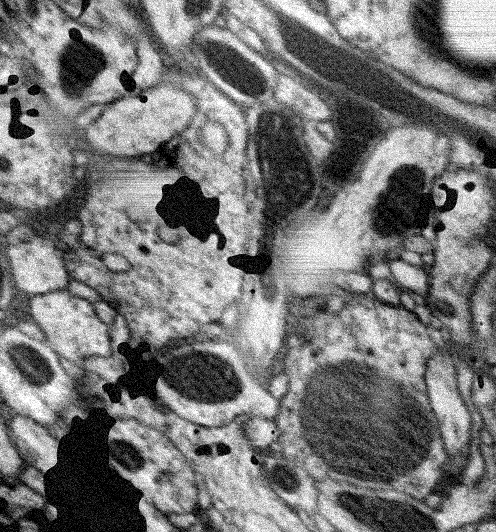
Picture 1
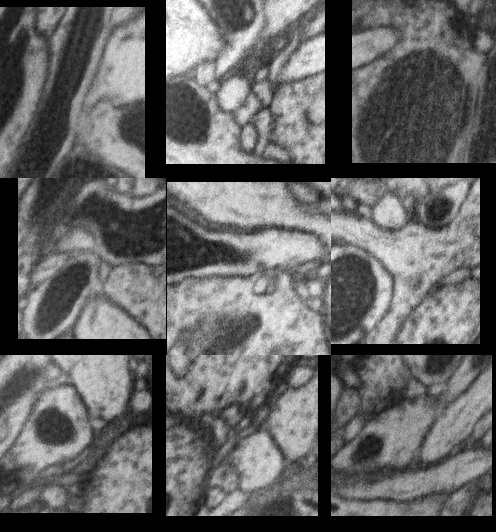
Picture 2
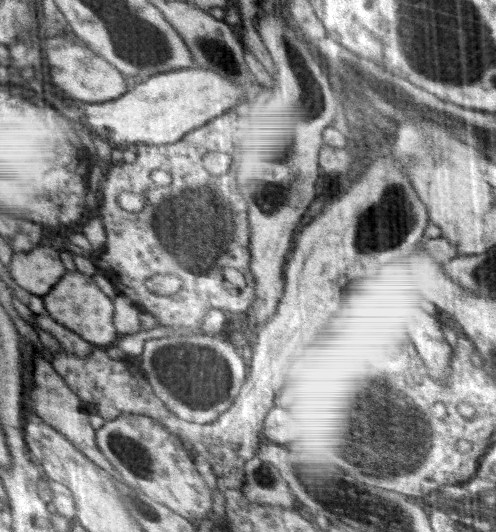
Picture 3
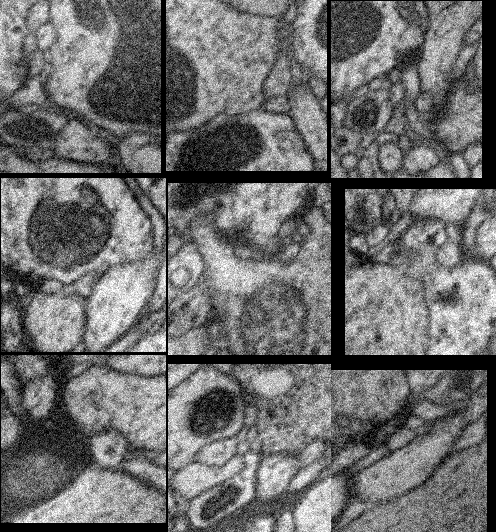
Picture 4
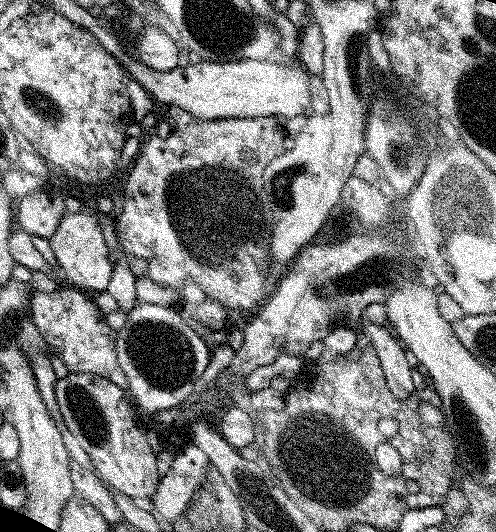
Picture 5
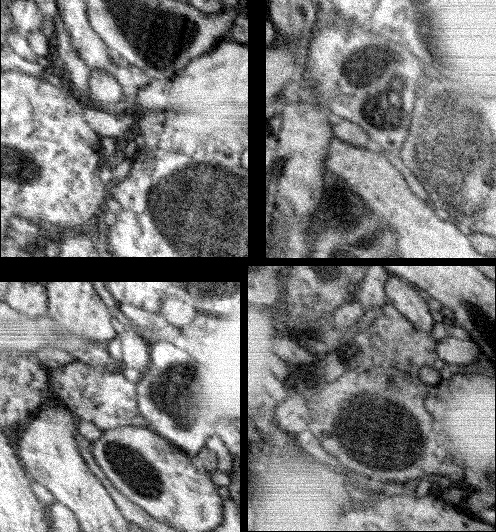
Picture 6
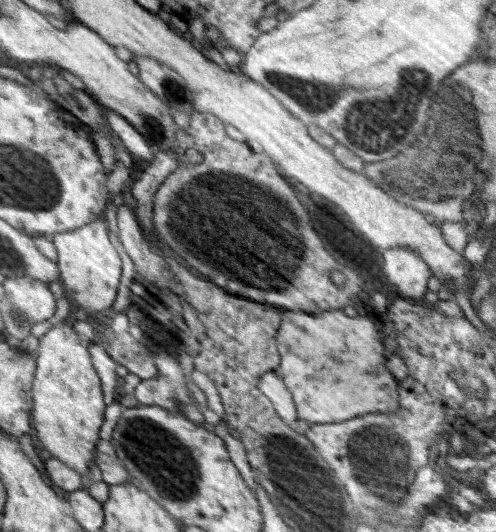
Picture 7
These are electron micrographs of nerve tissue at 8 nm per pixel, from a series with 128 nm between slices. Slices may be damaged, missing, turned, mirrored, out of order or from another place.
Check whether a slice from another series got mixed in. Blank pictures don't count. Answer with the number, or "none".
4

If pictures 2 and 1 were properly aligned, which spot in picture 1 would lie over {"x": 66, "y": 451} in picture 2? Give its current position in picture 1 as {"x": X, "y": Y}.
{"x": 61, "y": 79}

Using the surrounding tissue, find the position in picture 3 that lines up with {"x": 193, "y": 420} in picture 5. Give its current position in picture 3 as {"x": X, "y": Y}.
{"x": 240, "y": 429}

